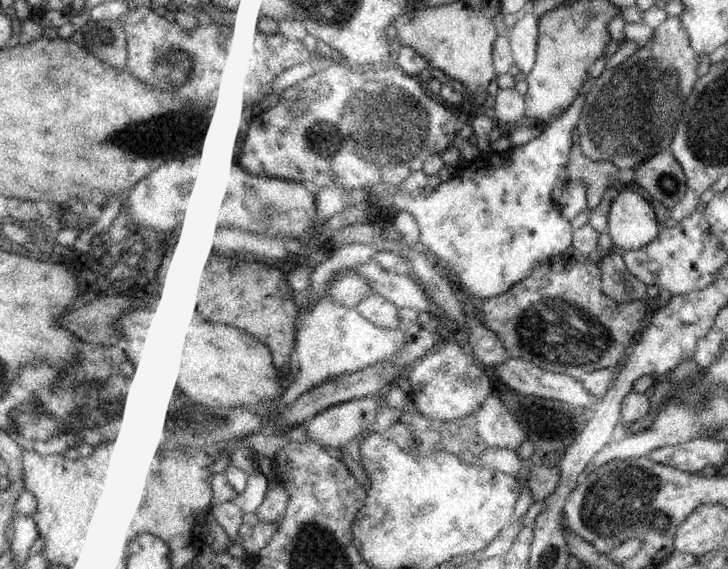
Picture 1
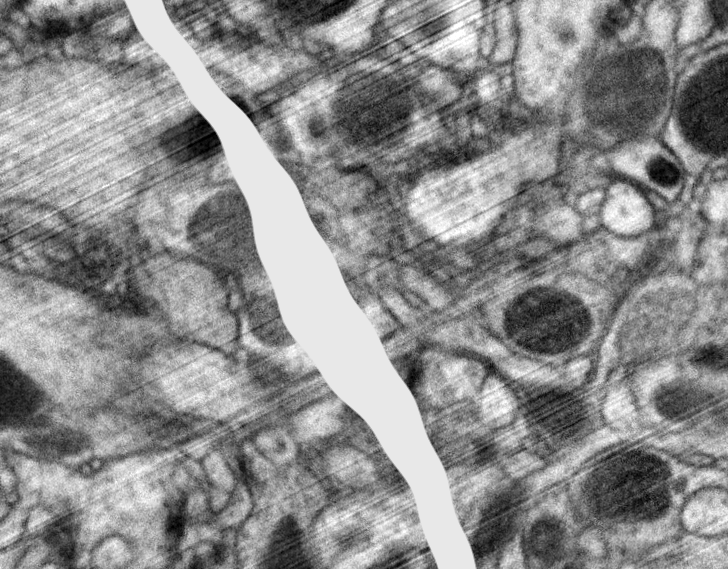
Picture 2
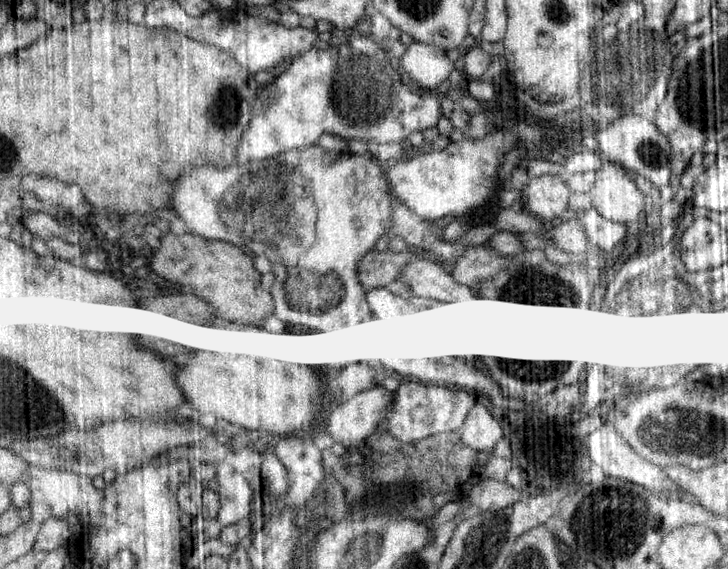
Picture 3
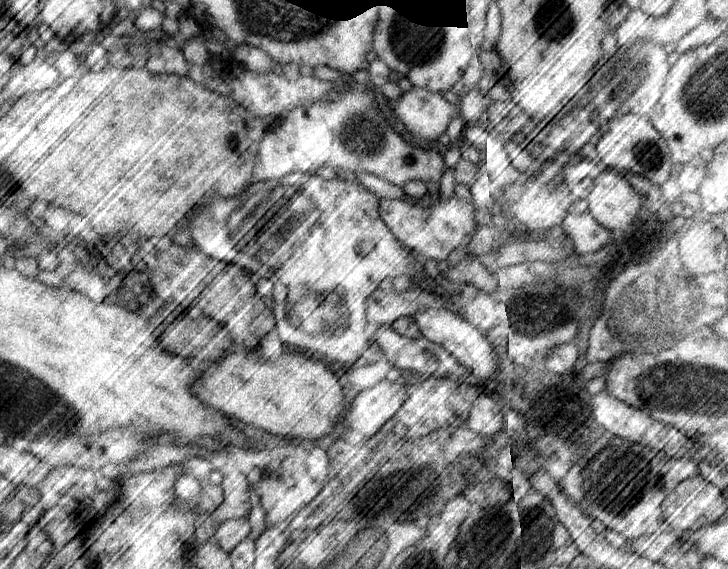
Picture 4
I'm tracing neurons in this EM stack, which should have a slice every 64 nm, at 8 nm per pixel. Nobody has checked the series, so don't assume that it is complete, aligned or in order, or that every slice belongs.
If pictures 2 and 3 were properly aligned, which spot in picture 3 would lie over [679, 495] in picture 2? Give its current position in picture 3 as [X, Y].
[656, 533]

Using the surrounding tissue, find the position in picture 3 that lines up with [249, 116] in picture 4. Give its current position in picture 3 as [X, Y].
[250, 72]

